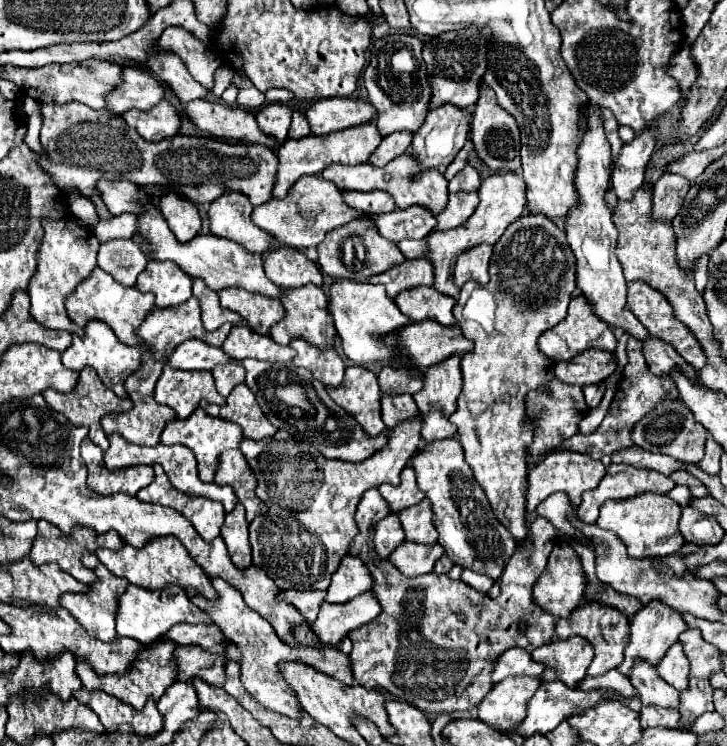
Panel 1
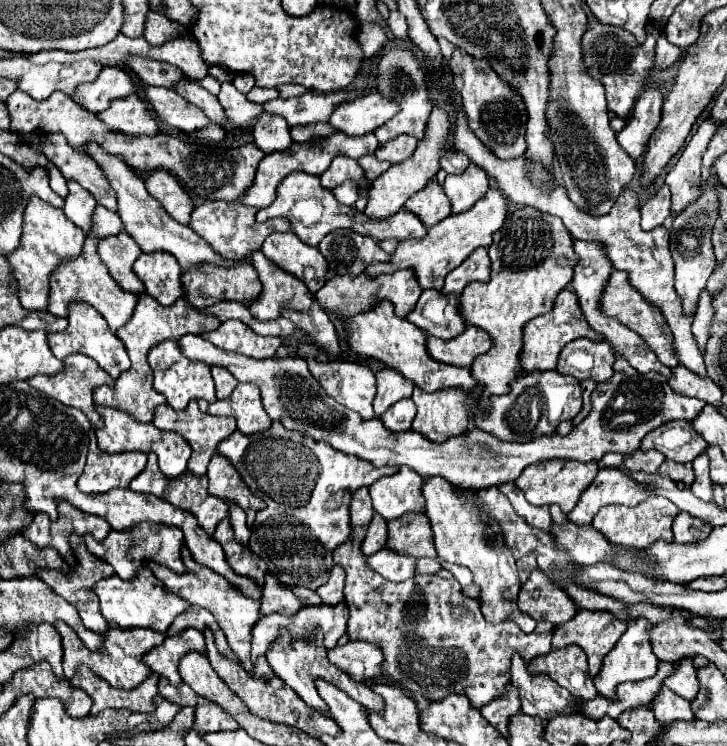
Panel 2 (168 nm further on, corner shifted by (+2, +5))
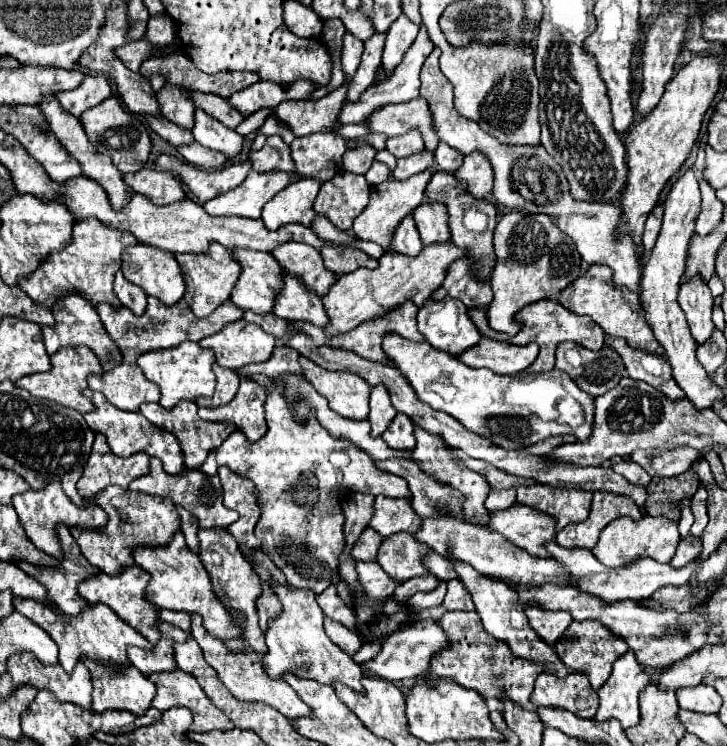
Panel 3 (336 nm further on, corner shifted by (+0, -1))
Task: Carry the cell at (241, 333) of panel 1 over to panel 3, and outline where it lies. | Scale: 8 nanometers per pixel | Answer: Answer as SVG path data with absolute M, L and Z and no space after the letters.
M244 319L228 323L222 331L200 341L200 347L212 349L216 353L216 363L228 369L240 369L248 363L270 359L274 345L276 339L272 335Z

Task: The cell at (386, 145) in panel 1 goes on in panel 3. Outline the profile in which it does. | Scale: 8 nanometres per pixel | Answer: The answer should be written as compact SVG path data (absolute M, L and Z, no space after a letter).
M422 151L422 153L416 153L412 157L406 157L406 159L398 159L398 165L396 165L396 171L394 171L394 179L398 181L404 181L420 171L426 171L426 169L432 169L434 165L434 155L432 151Z

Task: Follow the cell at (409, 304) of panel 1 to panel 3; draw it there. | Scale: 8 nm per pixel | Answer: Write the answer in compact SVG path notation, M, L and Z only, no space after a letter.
M453 298L438 303L426 301L418 311L418 329L434 349L448 351L450 355L460 355L482 337L462 301Z

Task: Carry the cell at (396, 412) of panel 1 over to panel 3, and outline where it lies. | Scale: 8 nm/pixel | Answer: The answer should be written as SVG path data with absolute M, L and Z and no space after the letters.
M398 413L394 417L394 421L390 423L390 427L384 431L382 439L392 447L392 449L406 449L406 451L412 451L414 445L416 445L416 439L414 439L414 425L410 423L410 419L402 413Z

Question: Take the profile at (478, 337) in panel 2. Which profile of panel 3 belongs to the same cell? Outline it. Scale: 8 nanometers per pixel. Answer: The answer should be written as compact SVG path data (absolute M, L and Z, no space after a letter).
M482 337L476 347L464 351L462 355L458 355L458 359L464 365L476 369L486 367L498 375L514 375L530 367L536 355L538 355L536 343L512 345L512 343L502 343L502 341Z

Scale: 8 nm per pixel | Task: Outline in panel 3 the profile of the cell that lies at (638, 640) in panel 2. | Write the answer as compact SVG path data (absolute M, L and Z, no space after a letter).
M628 651L626 655L622 655L614 663L610 679L598 691L600 707L596 713L596 721L618 719L624 729L638 725L640 723L638 693L648 683L650 683L650 677L644 673L634 653Z

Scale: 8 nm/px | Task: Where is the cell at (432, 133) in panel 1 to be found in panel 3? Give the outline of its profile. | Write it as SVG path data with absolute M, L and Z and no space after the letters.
M422 171L418 175L412 175L410 179L406 181L396 181L396 179L388 179L384 183L380 183L378 187L372 187L370 189L370 203L366 205L366 209L358 215L358 219L354 219L354 233L360 237L360 239L366 239L366 241L374 241L378 243L386 253L392 251L390 249L390 239L392 239L392 233L396 231L398 223L402 221L402 217L410 215L422 201L424 201L424 189L426 189L426 183L430 181L430 171Z

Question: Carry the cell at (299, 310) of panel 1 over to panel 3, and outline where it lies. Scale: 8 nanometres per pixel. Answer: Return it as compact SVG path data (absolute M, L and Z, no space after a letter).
M232 249L230 253L232 253L232 259L236 259L242 267L240 279L230 295L230 301L244 311L270 313L274 307L274 297L282 287L282 267L270 253L258 253L258 251L250 251L250 249Z

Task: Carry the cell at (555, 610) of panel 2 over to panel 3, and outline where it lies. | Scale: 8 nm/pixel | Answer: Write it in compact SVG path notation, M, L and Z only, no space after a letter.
M528 607L524 613L528 617L530 627L548 645L554 645L572 621L566 611L540 611L538 607Z

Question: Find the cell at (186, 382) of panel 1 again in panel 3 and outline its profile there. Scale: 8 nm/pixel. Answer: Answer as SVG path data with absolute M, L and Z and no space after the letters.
M186 341L186 343L182 343L182 347L144 353L138 357L136 363L144 371L144 375L160 387L160 401L158 403L164 409L172 409L182 399L196 401L200 395L212 395L214 393L214 385L216 385L216 377L212 371L214 351L202 349L198 343Z

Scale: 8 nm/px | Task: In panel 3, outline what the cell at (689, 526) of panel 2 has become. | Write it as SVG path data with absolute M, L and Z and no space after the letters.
M688 535L686 539L680 541L680 545L678 545L678 549L676 549L676 555L672 557L670 565L672 565L672 567L684 567L686 563L694 561L694 559L700 555L700 551L702 551L700 539Z

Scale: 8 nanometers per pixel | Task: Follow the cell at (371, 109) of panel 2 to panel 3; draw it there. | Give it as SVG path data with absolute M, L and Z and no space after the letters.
M422 97L398 105L384 105L382 109L376 109L368 121L370 131L384 133L388 137L398 137L416 129L420 131L428 151L434 151L440 141L438 135L434 135L434 123L430 123L430 107L426 107L426 99Z

